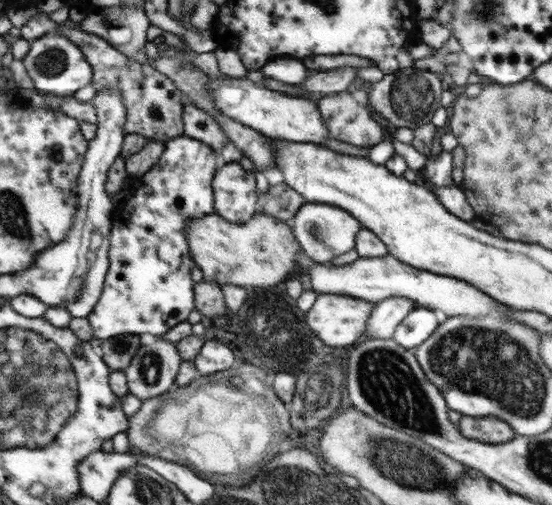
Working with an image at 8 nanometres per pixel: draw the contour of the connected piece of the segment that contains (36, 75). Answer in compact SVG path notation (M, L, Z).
M44 34L29 45L29 52L22 59L34 89L62 98L86 87L91 82L93 69L86 61L82 50L68 37L62 34Z

